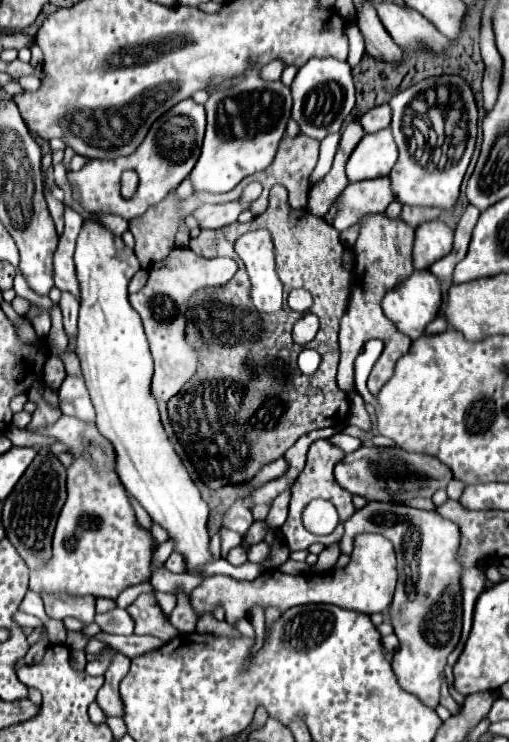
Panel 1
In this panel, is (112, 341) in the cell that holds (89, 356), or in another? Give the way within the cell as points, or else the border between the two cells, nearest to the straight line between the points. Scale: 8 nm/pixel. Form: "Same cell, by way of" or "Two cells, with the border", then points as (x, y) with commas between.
Same cell, by way of (102, 355)

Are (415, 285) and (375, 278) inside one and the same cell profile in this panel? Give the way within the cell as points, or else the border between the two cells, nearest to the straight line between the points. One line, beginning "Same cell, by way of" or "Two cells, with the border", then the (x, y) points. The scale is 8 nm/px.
Two cells, with the border (413, 341), (409, 339), (409, 336), (398, 332), (397, 328), (393, 327), (392, 322), (384, 314), (381, 301), (392, 288), (407, 280), (415, 270)

